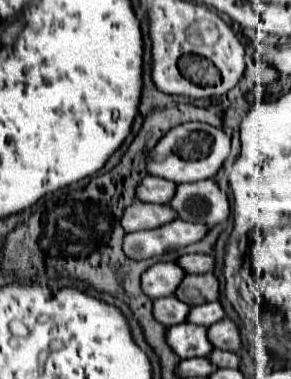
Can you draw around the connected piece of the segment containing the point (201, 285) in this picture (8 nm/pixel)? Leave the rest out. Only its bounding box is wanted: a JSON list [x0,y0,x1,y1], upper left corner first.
[174,273,220,305]

